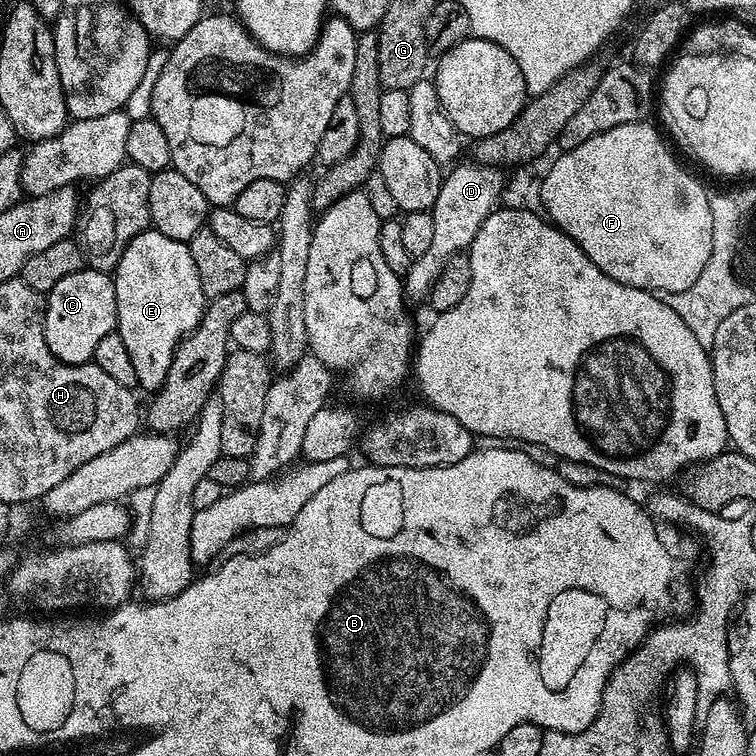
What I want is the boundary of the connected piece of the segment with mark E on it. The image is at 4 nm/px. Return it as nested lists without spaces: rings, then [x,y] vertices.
[[[149,230],[138,234],[130,242],[130,246],[126,246],[126,250],[122,254],[122,258],[116,267],[114,279],[116,282],[116,328],[120,333],[123,344],[126,345],[126,350],[130,350],[130,362],[134,365],[137,385],[139,385],[141,389],[144,387],[145,390],[148,391],[148,394],[154,394],[166,382],[166,374],[170,374],[170,362],[174,358],[176,348],[179,346],[180,341],[183,340],[185,336],[190,335],[205,319],[206,298],[202,294],[202,282],[198,282],[198,269],[194,267],[194,258],[190,258],[190,250],[185,241],[166,238],[166,234]]]

